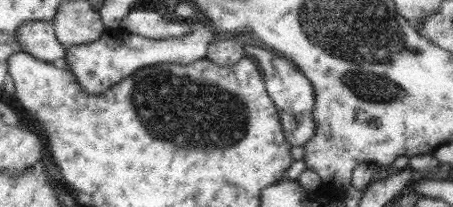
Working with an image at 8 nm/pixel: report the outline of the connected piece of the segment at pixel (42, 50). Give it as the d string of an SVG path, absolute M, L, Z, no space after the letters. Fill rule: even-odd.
M29 21L17 27L16 37L21 50L39 60L49 63L63 63L68 54L64 44L55 36L50 21Z

